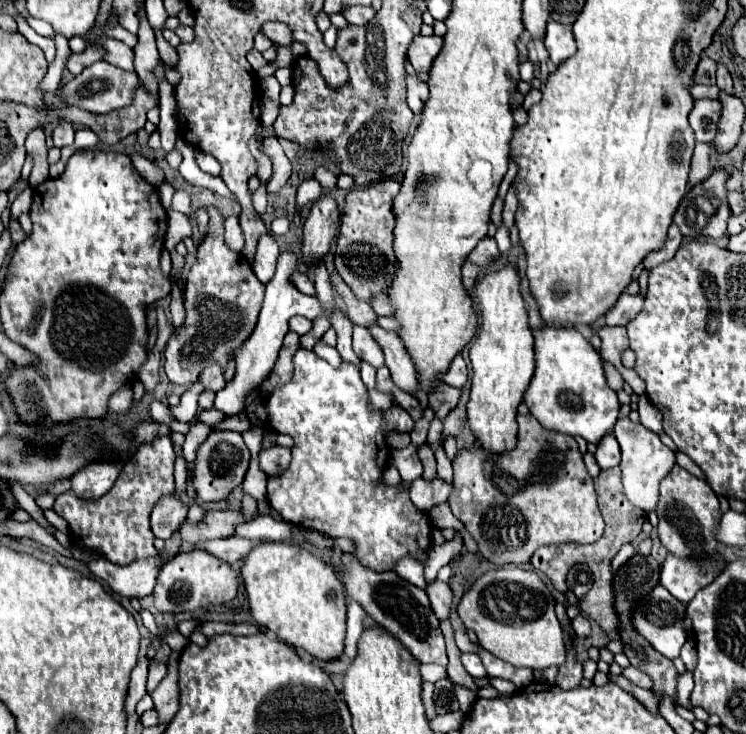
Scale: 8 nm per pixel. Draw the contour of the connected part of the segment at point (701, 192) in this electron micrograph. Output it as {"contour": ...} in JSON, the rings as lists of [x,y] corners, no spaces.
{"contour":[[[714,170],[704,182],[696,184],[692,190],[686,192],[686,196],[682,198],[678,212],[674,214],[674,224],[678,224],[680,232],[688,238],[696,238],[696,236],[708,236],[708,238],[720,238],[726,232],[726,222],[730,218],[730,206],[728,206],[728,190],[726,190],[726,180],[728,174],[724,170]]]}

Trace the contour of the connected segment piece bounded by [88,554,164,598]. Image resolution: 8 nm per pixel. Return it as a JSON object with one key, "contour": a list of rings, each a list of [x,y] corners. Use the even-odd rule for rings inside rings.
{"contour":[[[158,554],[154,558],[134,560],[126,566],[118,566],[106,558],[98,558],[98,560],[92,560],[88,566],[92,574],[106,580],[108,586],[120,596],[142,598],[152,594],[156,576],[164,566],[164,558]]]}

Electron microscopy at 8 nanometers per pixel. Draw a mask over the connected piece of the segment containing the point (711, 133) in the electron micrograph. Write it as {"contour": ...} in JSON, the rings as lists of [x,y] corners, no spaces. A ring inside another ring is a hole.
{"contour":[[[696,100],[696,106],[690,112],[690,126],[698,142],[710,144],[714,140],[720,116],[722,104],[718,100]]]}

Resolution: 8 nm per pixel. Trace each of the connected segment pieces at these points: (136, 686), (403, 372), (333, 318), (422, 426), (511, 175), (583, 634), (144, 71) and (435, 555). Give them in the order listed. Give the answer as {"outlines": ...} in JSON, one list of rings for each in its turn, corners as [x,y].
{"outlines":[[[[140,660],[132,672],[128,696],[126,696],[126,714],[132,716],[136,712],[136,704],[146,696],[146,674],[148,674],[148,660]]],[[[370,326],[370,332],[374,334],[374,338],[378,340],[378,344],[384,350],[386,366],[390,368],[392,382],[400,390],[404,390],[408,394],[414,394],[420,388],[420,378],[418,378],[416,364],[414,364],[412,356],[408,354],[402,338],[394,332],[388,332],[388,330],[380,328],[380,326]]],[[[332,308],[330,312],[330,322],[338,334],[338,352],[340,356],[346,360],[346,362],[352,362],[356,366],[360,366],[360,358],[354,354],[352,350],[352,322],[346,318],[346,314],[340,310],[340,308]]],[[[428,407],[424,411],[424,416],[420,420],[420,422],[416,422],[416,424],[414,424],[414,430],[410,432],[410,436],[412,436],[412,446],[414,446],[414,448],[426,442],[426,432],[428,432],[430,422],[434,419],[434,417],[434,411],[430,407]]],[[[512,160],[498,191],[498,197],[502,198],[502,200],[505,199],[508,189],[516,176],[516,172],[518,172],[518,164]]],[[[578,614],[578,616],[572,620],[572,628],[576,630],[578,638],[588,638],[588,636],[592,634],[592,628],[590,628],[588,618],[586,618],[586,616],[582,616],[582,614]]],[[[144,8],[140,12],[140,25],[138,29],[138,44],[134,46],[134,68],[138,78],[148,86],[152,94],[158,94],[158,82],[152,76],[154,66],[160,62],[158,48],[156,48],[156,38],[154,32],[148,24],[148,18]]],[[[456,531],[453,541],[447,542],[442,546],[432,545],[430,548],[428,560],[424,564],[424,576],[427,583],[436,579],[438,571],[450,563],[453,558],[460,554],[464,545],[463,537],[459,531]]]]}

